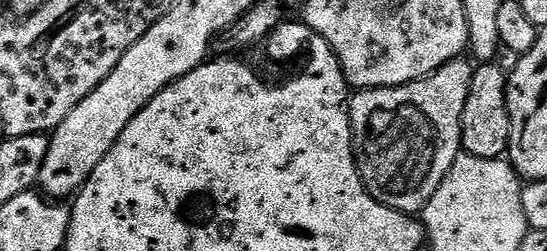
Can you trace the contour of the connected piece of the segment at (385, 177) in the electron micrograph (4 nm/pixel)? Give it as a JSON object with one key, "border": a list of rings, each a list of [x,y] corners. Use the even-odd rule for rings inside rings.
{"border":[[[460,58],[420,80],[396,88],[365,88],[350,97],[355,165],[377,202],[398,212],[422,213],[441,186],[441,178],[449,174],[449,166],[461,155],[461,114],[474,73],[472,61]]]}

